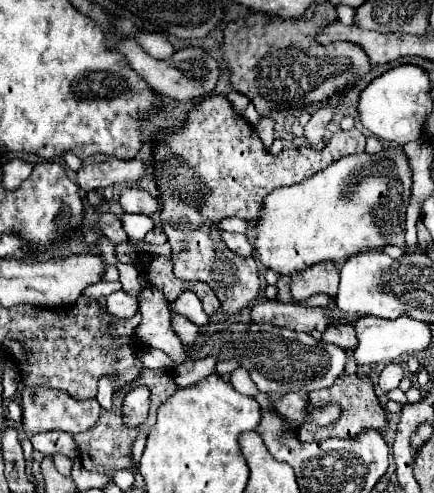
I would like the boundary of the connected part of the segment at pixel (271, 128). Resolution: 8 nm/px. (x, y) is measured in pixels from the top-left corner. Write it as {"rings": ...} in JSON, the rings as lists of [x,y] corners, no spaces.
{"rings":[[[263,117],[263,119],[255,125],[255,129],[257,129],[263,145],[269,147],[269,145],[273,143],[273,139],[275,139],[275,135],[273,135],[273,133],[275,133],[275,121],[273,121],[271,117]]]}

